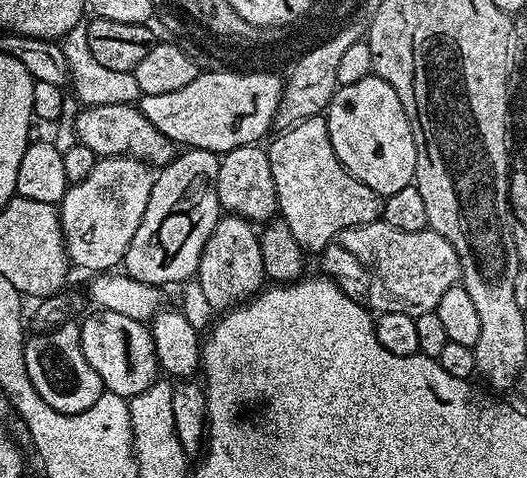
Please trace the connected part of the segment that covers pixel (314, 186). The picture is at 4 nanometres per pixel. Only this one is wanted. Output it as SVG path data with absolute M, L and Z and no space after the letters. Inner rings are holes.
M323 115L306 118L293 128L283 129L279 135L266 148L270 174L274 174L276 207L305 253L320 254L340 231L381 219L382 197L354 178L338 154L334 154L328 122Z

